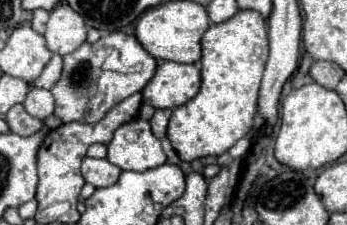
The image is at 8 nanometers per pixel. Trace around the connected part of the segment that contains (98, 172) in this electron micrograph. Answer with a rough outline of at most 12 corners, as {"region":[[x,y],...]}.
{"region":[[85,157],[85,181],[93,187],[117,183],[121,169],[107,159]]}

